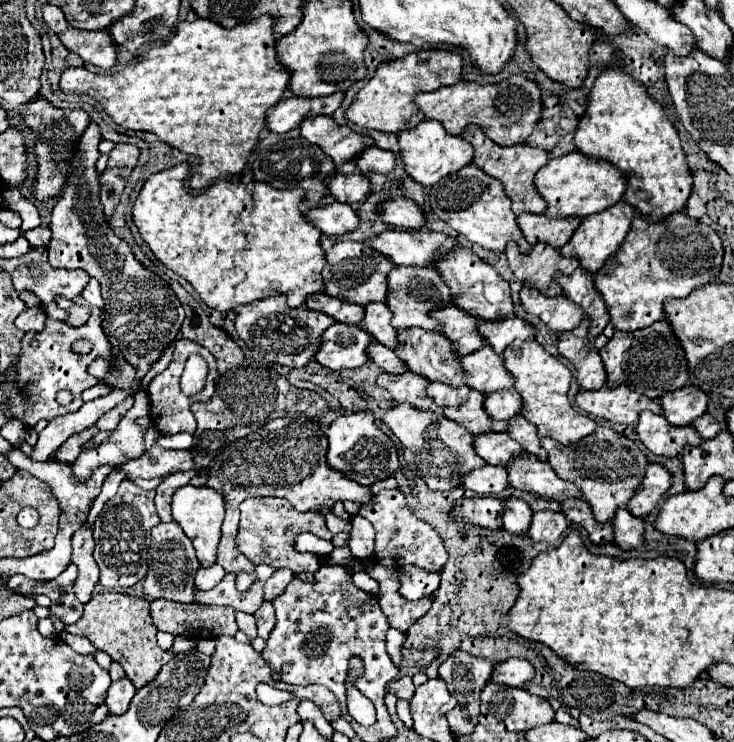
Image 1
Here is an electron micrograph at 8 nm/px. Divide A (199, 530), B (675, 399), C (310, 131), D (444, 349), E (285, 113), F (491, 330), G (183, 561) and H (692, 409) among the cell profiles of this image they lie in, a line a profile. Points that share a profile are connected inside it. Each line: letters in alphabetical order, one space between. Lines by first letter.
A
B H
C
D
E
F
G

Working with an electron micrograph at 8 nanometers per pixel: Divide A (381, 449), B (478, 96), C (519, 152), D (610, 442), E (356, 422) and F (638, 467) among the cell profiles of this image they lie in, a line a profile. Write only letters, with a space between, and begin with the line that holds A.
A E
B
C
D F

